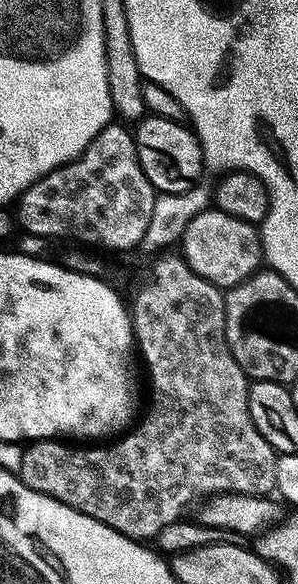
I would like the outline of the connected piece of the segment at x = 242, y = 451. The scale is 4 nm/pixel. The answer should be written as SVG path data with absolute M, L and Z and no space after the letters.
M242 367L238 373L154 373L151 369L146 375L152 389L150 409L143 421L133 426L131 437L123 436L119 445L110 445L107 449L73 449L70 443L58 439L27 444L20 470L23 483L32 491L55 497L85 517L96 519L139 543L157 542L166 527L185 516L184 511L193 501L219 493L266 497L277 490L280 455L252 423L252 383Z

